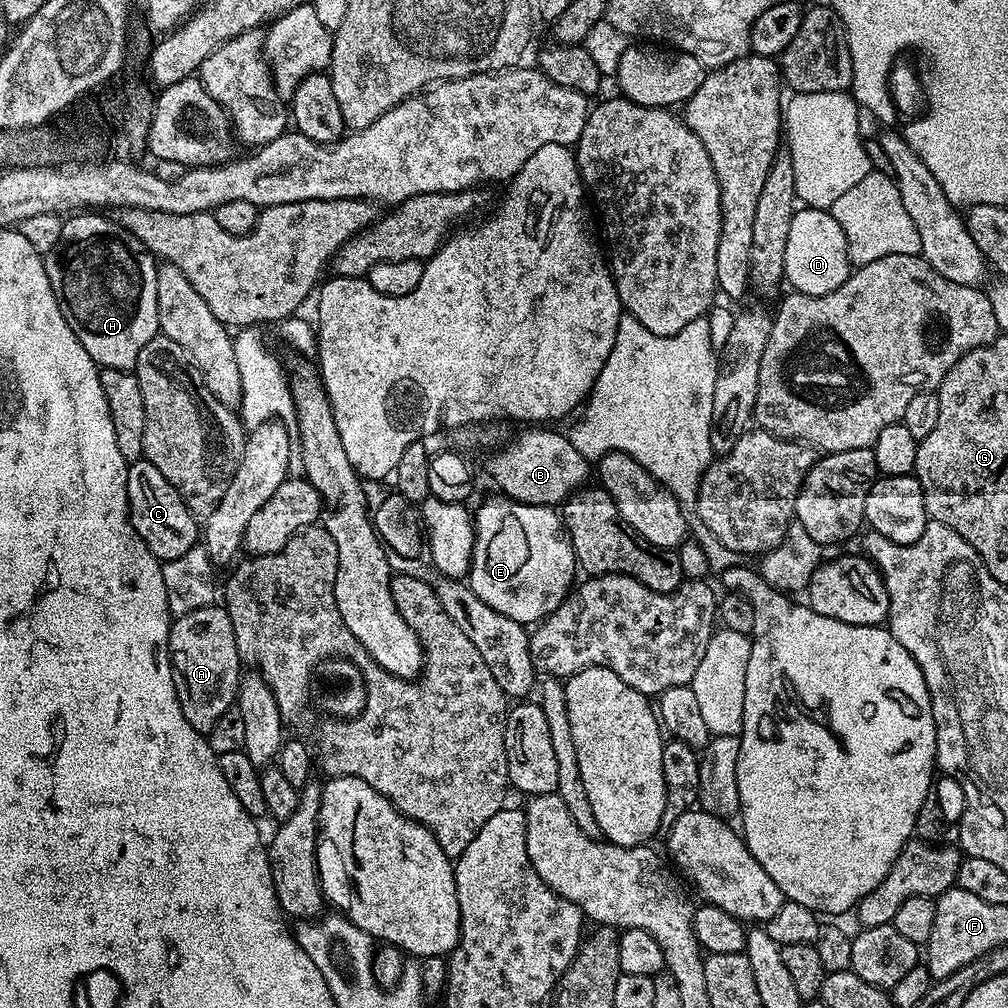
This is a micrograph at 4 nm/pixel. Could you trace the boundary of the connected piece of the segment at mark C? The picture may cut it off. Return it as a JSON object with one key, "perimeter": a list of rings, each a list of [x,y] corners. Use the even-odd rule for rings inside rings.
{"perimeter":[[[146,459],[131,461],[128,465],[128,518],[142,542],[156,559],[165,562],[180,558],[198,544],[198,520],[186,506],[186,502],[162,478],[158,466]]]}

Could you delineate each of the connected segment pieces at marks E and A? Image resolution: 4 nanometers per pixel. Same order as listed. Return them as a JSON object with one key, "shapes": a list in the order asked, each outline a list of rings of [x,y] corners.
{"shapes":[[[[499,499],[475,509],[476,537],[466,580],[486,606],[494,606],[498,614],[506,614],[514,622],[532,626],[550,615],[573,591],[572,579],[578,576],[576,555],[555,507]]],[[[211,606],[194,609],[172,621],[168,652],[172,656],[172,670],[176,677],[176,697],[186,714],[186,722],[194,730],[207,734],[214,730],[214,722],[226,714],[238,700],[242,679],[242,661],[234,642],[234,626],[228,609]]]]}

